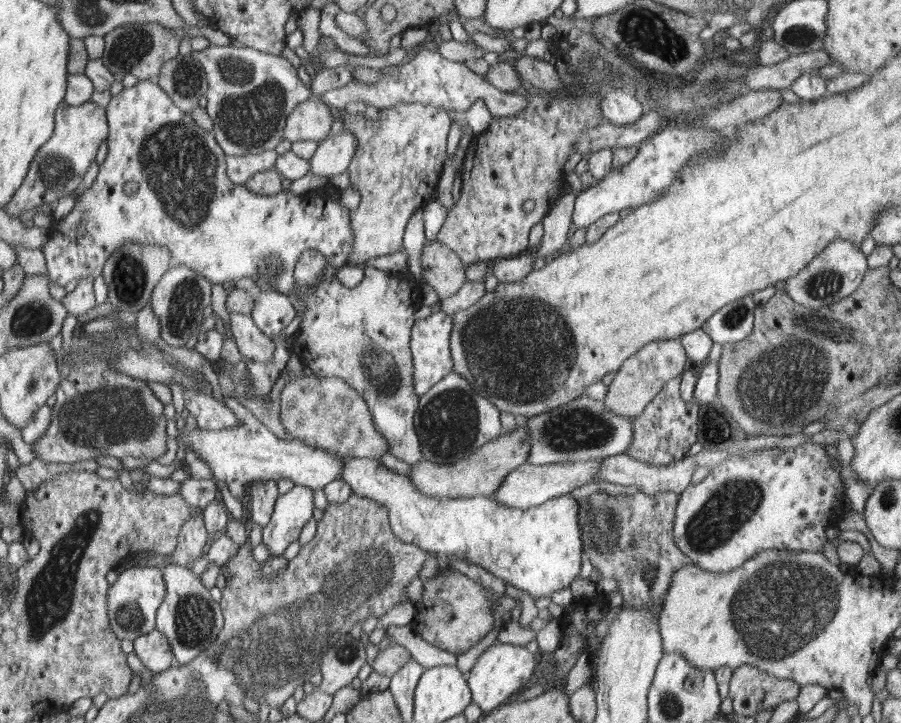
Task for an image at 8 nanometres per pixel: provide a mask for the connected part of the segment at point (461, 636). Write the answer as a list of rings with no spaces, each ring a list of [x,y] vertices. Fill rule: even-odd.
[[[442,565],[432,578],[423,581],[423,586],[422,599],[414,604],[417,612],[412,627],[426,642],[455,655],[478,644],[492,630],[492,608],[502,608],[498,603],[500,595],[468,575]]]

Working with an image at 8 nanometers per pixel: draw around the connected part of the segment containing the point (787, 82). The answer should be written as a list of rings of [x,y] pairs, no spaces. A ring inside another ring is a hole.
[[[823,48],[790,55],[775,65],[748,66],[744,83],[748,91],[789,89],[800,76],[826,65],[832,65],[832,62]]]

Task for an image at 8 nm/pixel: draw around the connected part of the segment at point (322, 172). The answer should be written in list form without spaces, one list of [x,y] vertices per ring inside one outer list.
[[[349,132],[330,135],[318,144],[315,153],[309,160],[311,172],[327,180],[332,176],[342,174],[351,164],[356,145],[356,137]]]

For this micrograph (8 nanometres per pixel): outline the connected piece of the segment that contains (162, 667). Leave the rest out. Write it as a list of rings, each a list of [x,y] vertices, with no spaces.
[[[151,630],[133,641],[134,652],[151,672],[159,673],[170,669],[175,652],[169,638],[159,630]]]

